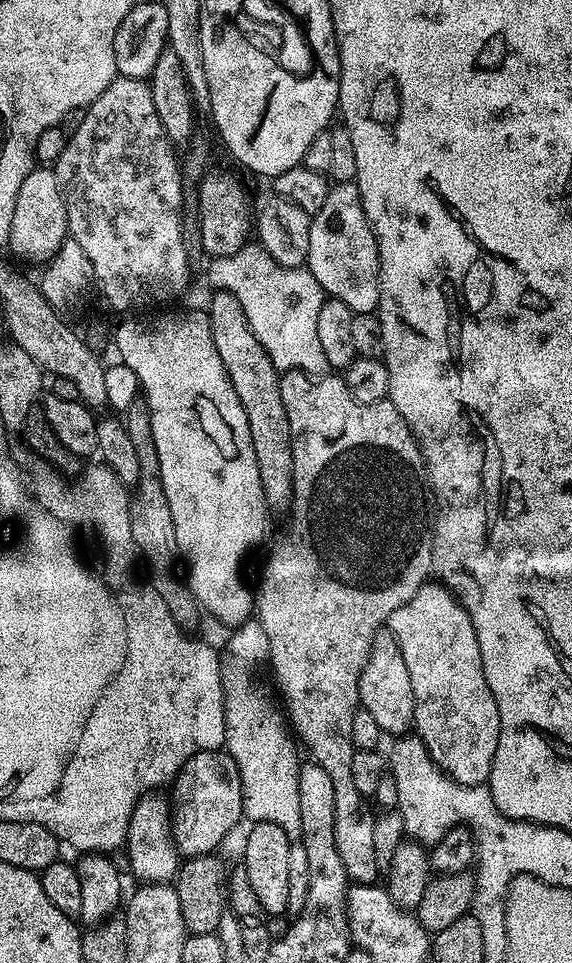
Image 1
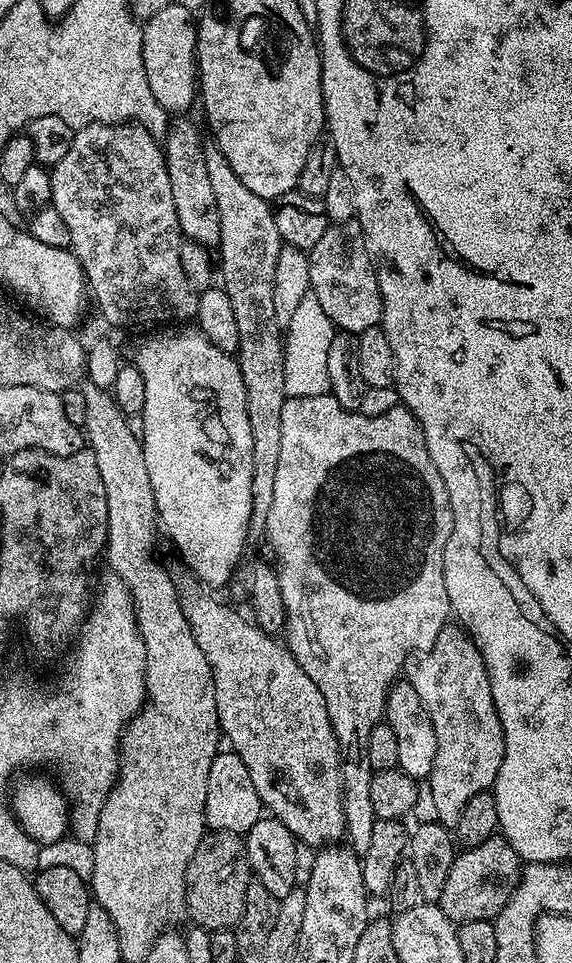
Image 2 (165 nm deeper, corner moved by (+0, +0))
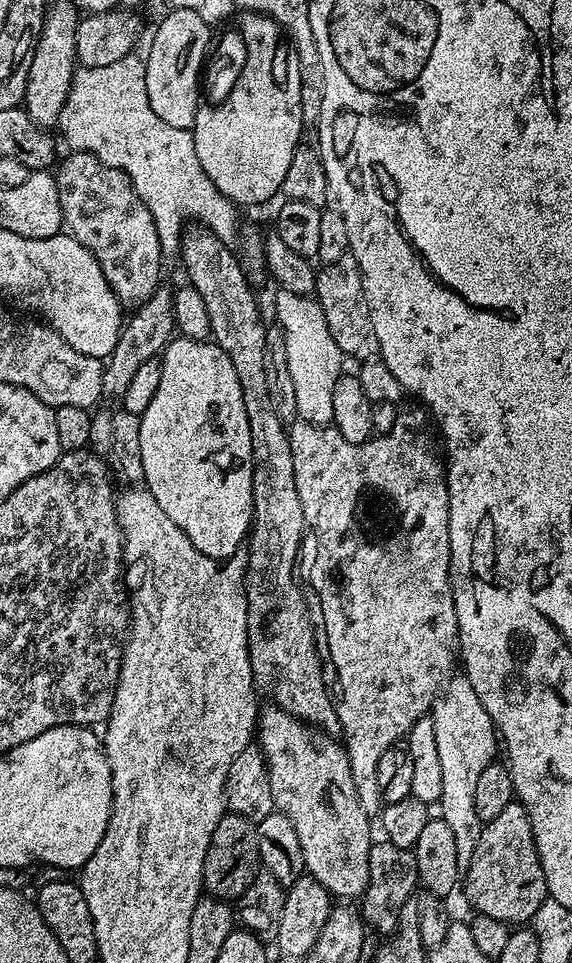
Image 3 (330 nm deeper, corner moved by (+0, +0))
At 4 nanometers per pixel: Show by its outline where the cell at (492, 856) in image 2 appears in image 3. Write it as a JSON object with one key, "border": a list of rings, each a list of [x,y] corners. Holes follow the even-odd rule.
{"border":[[[510,803],[498,818],[480,829],[478,846],[474,846],[470,866],[462,876],[462,892],[472,903],[472,912],[486,918],[498,918],[509,926],[524,926],[531,921],[544,901],[549,899],[546,874],[538,858],[534,830],[524,807]]]}

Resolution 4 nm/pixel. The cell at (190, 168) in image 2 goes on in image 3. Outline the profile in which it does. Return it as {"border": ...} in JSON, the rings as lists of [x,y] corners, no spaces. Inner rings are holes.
{"border":[[[192,226],[185,231],[181,242],[179,257],[184,258],[184,272],[188,275],[187,283],[194,290],[198,290],[198,294],[202,294],[202,302],[206,305],[206,314],[210,314],[210,330],[212,331],[211,339],[219,346],[225,354],[230,358],[230,362],[234,366],[234,374],[238,374],[238,382],[242,386],[242,406],[246,406],[246,418],[250,422],[250,442],[252,443],[252,527],[250,529],[250,537],[247,539],[246,547],[248,549],[248,572],[244,576],[244,589],[246,590],[246,598],[248,599],[248,653],[250,654],[250,666],[252,667],[253,681],[261,693],[264,692],[269,696],[271,703],[277,708],[286,710],[291,716],[297,716],[299,720],[303,720],[305,724],[313,729],[319,730],[324,734],[336,734],[340,732],[340,723],[338,722],[338,714],[332,705],[332,695],[328,692],[328,684],[324,680],[324,661],[320,659],[320,652],[316,648],[316,630],[312,626],[312,616],[308,612],[308,601],[304,599],[304,588],[296,585],[296,580],[292,575],[296,572],[296,564],[298,568],[298,557],[302,552],[302,541],[306,536],[304,527],[304,511],[302,510],[302,498],[298,498],[298,486],[294,482],[294,454],[290,454],[290,438],[288,437],[288,428],[285,421],[278,418],[278,414],[274,411],[274,406],[270,402],[270,390],[267,389],[266,383],[266,338],[268,337],[268,328],[266,324],[260,321],[260,308],[256,305],[256,296],[252,293],[250,277],[244,271],[243,263],[235,251],[232,252],[225,241],[219,240],[209,230],[203,226]]]}

